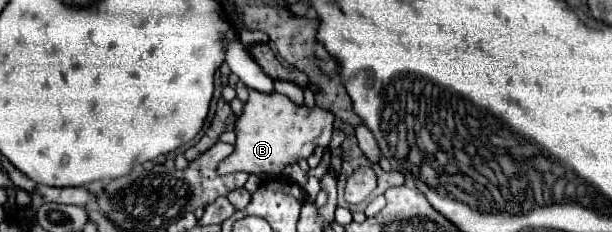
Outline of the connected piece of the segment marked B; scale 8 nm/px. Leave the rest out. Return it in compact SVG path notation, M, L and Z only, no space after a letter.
M249 90L243 112L235 122L235 150L219 164L219 174L247 172L247 174L281 174L285 166L295 164L299 158L309 158L315 146L329 146L335 116L323 108L297 106L281 94L261 94Z

